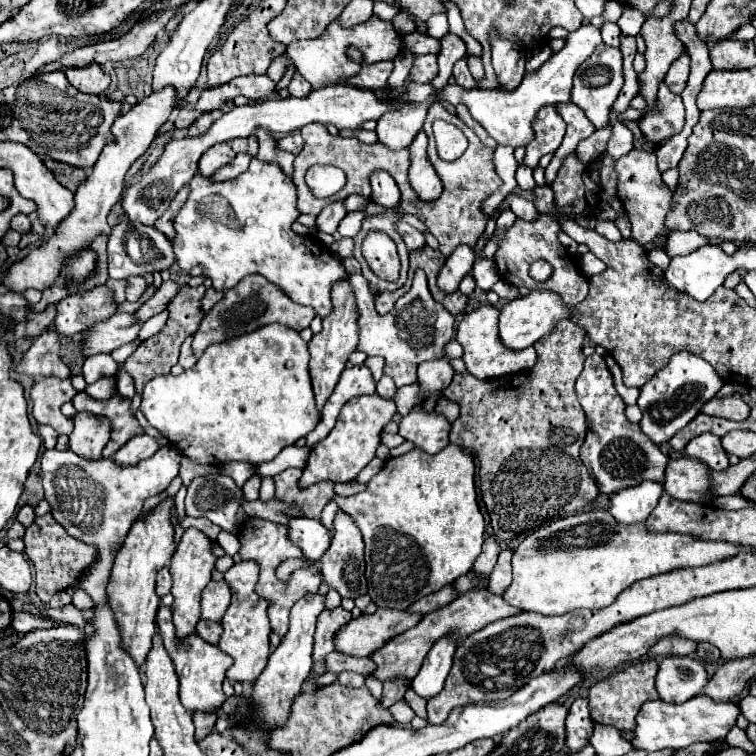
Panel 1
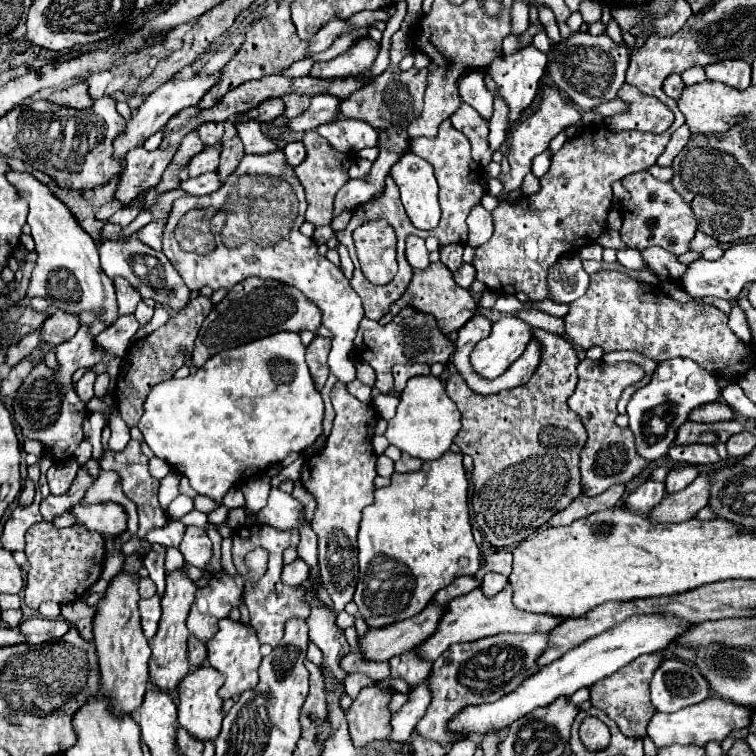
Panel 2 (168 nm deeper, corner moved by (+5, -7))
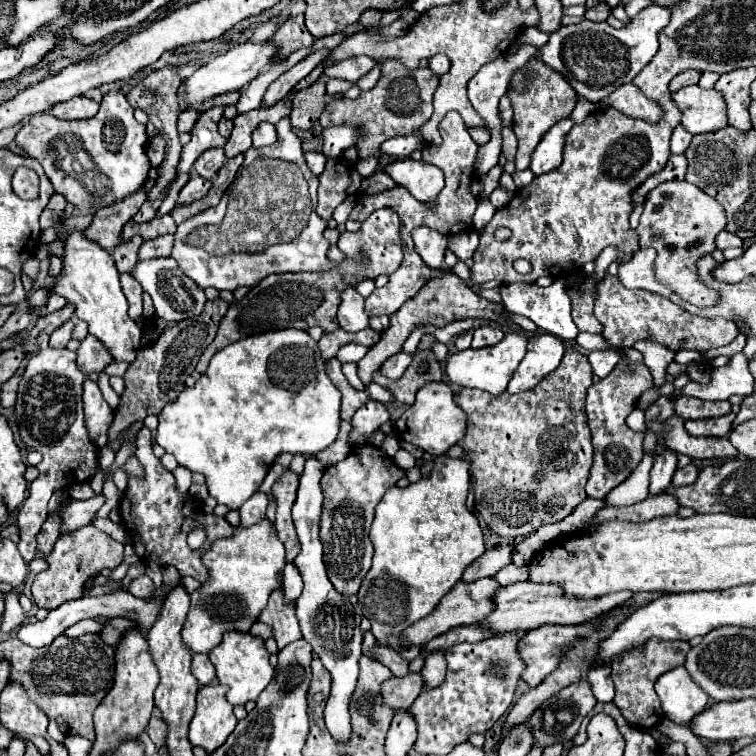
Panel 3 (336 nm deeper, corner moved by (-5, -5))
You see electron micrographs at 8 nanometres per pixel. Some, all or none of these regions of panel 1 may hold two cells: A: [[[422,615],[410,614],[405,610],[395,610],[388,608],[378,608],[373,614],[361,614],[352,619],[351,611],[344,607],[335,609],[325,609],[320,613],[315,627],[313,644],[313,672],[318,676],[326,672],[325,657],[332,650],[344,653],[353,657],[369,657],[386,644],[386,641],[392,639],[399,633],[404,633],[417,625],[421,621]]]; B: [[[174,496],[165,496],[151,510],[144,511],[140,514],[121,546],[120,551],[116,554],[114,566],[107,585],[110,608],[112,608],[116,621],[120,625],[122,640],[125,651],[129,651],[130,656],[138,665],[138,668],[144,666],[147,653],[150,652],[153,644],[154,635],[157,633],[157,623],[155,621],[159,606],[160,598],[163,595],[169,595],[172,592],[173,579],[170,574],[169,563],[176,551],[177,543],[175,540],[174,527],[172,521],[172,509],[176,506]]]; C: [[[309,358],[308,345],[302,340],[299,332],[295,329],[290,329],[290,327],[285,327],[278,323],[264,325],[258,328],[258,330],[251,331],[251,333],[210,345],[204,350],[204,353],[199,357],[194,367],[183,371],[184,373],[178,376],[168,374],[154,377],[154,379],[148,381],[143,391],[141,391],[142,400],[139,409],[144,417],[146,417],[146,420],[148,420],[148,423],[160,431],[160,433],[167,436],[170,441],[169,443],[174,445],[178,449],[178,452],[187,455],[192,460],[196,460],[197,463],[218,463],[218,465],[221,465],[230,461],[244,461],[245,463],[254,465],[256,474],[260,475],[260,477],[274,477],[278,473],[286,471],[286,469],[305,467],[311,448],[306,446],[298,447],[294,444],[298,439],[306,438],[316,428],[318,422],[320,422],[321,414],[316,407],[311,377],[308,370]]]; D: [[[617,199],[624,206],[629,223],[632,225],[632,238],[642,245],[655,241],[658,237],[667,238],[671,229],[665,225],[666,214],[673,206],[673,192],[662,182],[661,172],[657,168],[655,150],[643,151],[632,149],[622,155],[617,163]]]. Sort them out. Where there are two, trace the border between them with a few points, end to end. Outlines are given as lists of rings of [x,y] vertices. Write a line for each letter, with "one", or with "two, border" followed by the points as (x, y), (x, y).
A: two, border (352, 619), (346, 622), (333, 637), (332, 642), (335, 649)
B: two, border (168, 566), (163, 566), (156, 573), (154, 582), (155, 592), (161, 597)
C: two, border (293, 445), (289, 444), (271, 459), (258, 463), (255, 466)
D: one

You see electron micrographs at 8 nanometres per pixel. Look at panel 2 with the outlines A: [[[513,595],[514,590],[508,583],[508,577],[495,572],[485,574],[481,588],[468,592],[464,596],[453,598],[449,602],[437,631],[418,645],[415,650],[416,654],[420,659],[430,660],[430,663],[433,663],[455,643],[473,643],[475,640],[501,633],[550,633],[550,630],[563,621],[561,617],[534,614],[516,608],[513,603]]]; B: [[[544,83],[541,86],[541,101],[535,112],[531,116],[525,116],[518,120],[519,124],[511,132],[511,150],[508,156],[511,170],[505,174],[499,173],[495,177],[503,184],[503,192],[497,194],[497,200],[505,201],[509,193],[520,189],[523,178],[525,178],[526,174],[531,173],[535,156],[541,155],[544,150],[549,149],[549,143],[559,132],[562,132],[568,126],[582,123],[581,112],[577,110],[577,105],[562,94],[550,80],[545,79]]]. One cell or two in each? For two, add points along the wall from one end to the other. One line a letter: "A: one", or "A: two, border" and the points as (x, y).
A: two, border (507, 582), (499, 591), (492, 595), (487, 595), (480, 589)
B: one

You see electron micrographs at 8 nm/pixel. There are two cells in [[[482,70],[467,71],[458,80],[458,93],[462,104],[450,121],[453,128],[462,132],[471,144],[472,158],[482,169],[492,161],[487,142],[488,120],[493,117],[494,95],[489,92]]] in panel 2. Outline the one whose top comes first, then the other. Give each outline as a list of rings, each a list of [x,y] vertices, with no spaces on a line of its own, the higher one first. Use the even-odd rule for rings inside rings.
[[[482,70],[467,71],[458,80],[458,93],[462,103],[475,109],[488,122],[493,117],[494,95],[489,92]]]
[[[460,104],[450,121],[453,128],[462,132],[471,144],[472,158],[477,161],[482,169],[487,169],[492,161],[493,153],[490,152],[487,142],[489,134],[488,123],[478,112],[468,104]]]

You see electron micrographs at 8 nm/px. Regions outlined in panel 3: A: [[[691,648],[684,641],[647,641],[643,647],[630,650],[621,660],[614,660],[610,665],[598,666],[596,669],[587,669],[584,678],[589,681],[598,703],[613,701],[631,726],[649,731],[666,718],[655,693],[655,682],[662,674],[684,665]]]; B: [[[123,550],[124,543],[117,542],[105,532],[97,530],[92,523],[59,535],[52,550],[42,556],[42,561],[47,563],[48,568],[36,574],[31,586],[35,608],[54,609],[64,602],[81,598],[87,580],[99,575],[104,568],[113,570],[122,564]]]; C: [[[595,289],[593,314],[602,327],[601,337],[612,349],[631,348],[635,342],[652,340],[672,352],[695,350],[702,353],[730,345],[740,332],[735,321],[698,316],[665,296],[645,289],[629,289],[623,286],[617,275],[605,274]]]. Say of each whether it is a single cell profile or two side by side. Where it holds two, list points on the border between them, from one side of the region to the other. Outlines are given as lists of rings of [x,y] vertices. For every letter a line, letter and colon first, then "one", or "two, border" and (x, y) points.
A: two, border (610, 665), (610, 677), (614, 688), (613, 700)
B: one
C: one

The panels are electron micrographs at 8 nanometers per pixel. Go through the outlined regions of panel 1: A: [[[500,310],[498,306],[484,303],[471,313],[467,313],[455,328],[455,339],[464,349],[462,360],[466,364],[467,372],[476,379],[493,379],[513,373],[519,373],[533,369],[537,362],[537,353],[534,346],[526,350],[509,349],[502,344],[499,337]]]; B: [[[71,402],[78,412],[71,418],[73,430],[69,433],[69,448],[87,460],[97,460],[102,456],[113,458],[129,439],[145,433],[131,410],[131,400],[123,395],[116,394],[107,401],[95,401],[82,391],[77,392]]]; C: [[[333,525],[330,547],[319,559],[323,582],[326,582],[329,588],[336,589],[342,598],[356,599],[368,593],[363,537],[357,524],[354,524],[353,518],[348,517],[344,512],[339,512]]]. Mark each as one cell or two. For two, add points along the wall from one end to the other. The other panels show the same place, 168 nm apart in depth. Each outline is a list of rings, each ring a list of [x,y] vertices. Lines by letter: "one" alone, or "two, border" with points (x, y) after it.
A: one
B: two, border (78, 412), (81, 410), (101, 413), (110, 422), (110, 438), (102, 449), (103, 455)
C: one

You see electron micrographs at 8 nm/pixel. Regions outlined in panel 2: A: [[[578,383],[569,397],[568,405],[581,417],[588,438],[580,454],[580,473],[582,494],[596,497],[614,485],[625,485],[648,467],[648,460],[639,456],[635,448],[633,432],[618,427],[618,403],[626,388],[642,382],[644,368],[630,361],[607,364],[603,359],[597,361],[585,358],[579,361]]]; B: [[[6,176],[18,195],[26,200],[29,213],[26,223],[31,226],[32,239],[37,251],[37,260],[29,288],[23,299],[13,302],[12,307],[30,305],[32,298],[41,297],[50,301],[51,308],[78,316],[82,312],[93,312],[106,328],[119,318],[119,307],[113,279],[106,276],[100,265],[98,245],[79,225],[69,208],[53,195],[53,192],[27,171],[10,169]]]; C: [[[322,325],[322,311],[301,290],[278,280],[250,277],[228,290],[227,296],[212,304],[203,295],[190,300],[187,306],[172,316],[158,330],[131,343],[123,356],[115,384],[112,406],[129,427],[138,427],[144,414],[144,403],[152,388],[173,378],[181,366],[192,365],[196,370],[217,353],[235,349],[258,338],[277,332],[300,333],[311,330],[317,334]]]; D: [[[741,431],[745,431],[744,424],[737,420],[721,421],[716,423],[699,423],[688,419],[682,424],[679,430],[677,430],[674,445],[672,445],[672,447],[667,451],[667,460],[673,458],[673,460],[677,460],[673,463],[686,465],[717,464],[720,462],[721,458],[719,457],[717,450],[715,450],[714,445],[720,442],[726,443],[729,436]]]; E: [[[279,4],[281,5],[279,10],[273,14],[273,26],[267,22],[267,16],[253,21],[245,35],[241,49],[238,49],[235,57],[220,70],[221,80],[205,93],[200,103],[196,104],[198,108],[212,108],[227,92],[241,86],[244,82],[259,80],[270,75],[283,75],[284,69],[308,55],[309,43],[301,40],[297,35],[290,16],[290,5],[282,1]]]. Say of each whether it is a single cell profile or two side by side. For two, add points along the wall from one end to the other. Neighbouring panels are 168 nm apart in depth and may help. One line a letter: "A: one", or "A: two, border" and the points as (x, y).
A: one
B: one
C: two, border (214, 305), (207, 312), (198, 329), (194, 339), (190, 363)
D: two, border (674, 444), (699, 442), (713, 445)
E: one

